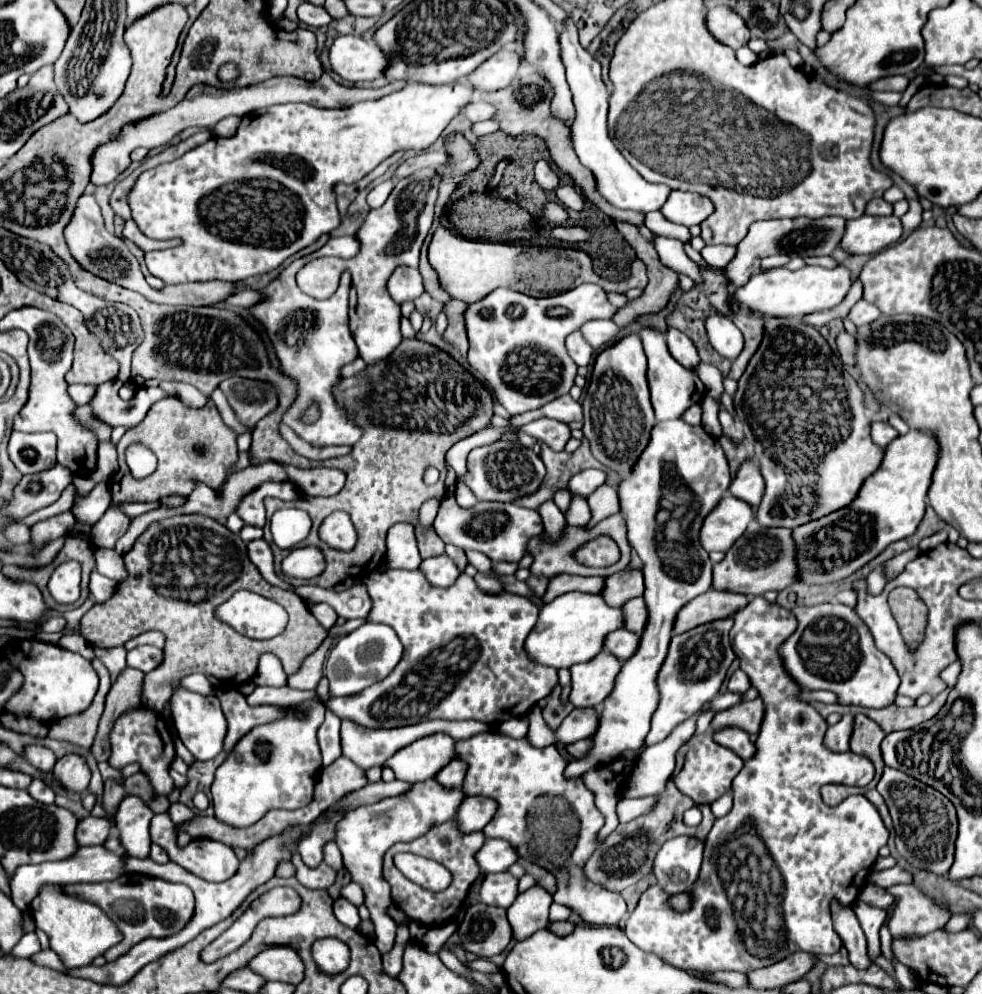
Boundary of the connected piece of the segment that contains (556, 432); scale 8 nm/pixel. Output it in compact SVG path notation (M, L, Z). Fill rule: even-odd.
M540 417L524 427L518 427L515 431L528 431L534 439L544 441L552 451L562 451L566 441L570 439L570 427L562 421L550 419L550 417Z

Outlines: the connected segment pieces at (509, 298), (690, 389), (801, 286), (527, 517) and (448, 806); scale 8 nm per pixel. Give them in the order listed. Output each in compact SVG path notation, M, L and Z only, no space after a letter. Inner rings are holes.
M584 283L580 287L574 287L566 293L552 295L552 297L528 297L524 293L512 291L512 289L496 289L484 299L468 305L468 311L464 311L466 321L466 333L470 341L468 351L468 371L474 375L480 375L484 383L490 387L492 397L504 405L508 413L526 413L532 409L542 407L544 403L550 403L552 399L558 399L560 395L566 395L576 377L576 363L568 357L564 347L564 337L572 331L578 331L582 323L588 319L610 319L616 313L616 307L612 307L606 299L606 293L602 287L596 287L594 283ZM512 307L514 307L514 319L512 319ZM514 349L536 349L540 353L552 355L558 359L558 369L554 375L552 387L544 395L532 395L532 393L518 393L512 391L508 383L502 379L502 367L508 359L508 355Z
M642 327L640 339L642 339L644 351L648 357L648 385L650 385L650 397L652 397L652 407L654 407L656 419L658 421L678 419L690 405L702 401L704 385L692 369L686 369L676 359L672 359L662 331L658 331L654 327Z
M838 265L834 269L804 267L798 271L780 267L780 269L770 269L770 271L752 275L752 279L746 285L742 285L734 291L732 299L748 315L754 313L760 317L772 315L772 317L788 319L788 317L800 317L800 315L806 315L806 313L812 313L818 309L832 309L832 307L840 305L848 293L850 285L852 285L850 271L844 265Z
M446 495L440 503L438 517L434 521L434 531L448 545L456 545L462 551L474 549L488 555L492 561L514 561L522 559L528 537L534 537L542 531L540 515L534 509L520 507L516 503L498 503L498 501L478 501L474 507L464 509L456 503L454 495Z
M428 779L422 783L414 783L408 795L388 797L374 805L356 807L348 811L348 815L344 815L344 819L336 825L336 845L342 851L344 867L350 873L352 881L358 883L364 891L364 905L372 915L376 931L374 943L380 949L380 953L388 953L396 937L396 923L388 915L388 907L392 905L392 895L382 873L384 853L396 843L406 843L406 841L410 843L418 839L418 835L424 835L434 825L450 821L456 815L462 797L464 797L462 789L444 789L434 779Z

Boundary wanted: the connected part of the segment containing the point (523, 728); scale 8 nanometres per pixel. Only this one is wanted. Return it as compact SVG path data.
M522 715L522 717L516 717L516 719L508 719L508 721L500 723L498 731L508 735L508 737L520 739L520 737L524 737L528 733L528 717Z

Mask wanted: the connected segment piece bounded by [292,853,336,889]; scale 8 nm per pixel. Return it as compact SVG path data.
M294 853L292 855L292 863L296 867L296 879L304 885L304 887L312 887L312 889L328 889L334 881L336 881L336 875L334 875L334 869L328 867L326 863L320 863L316 869L310 869L302 863L300 855Z

